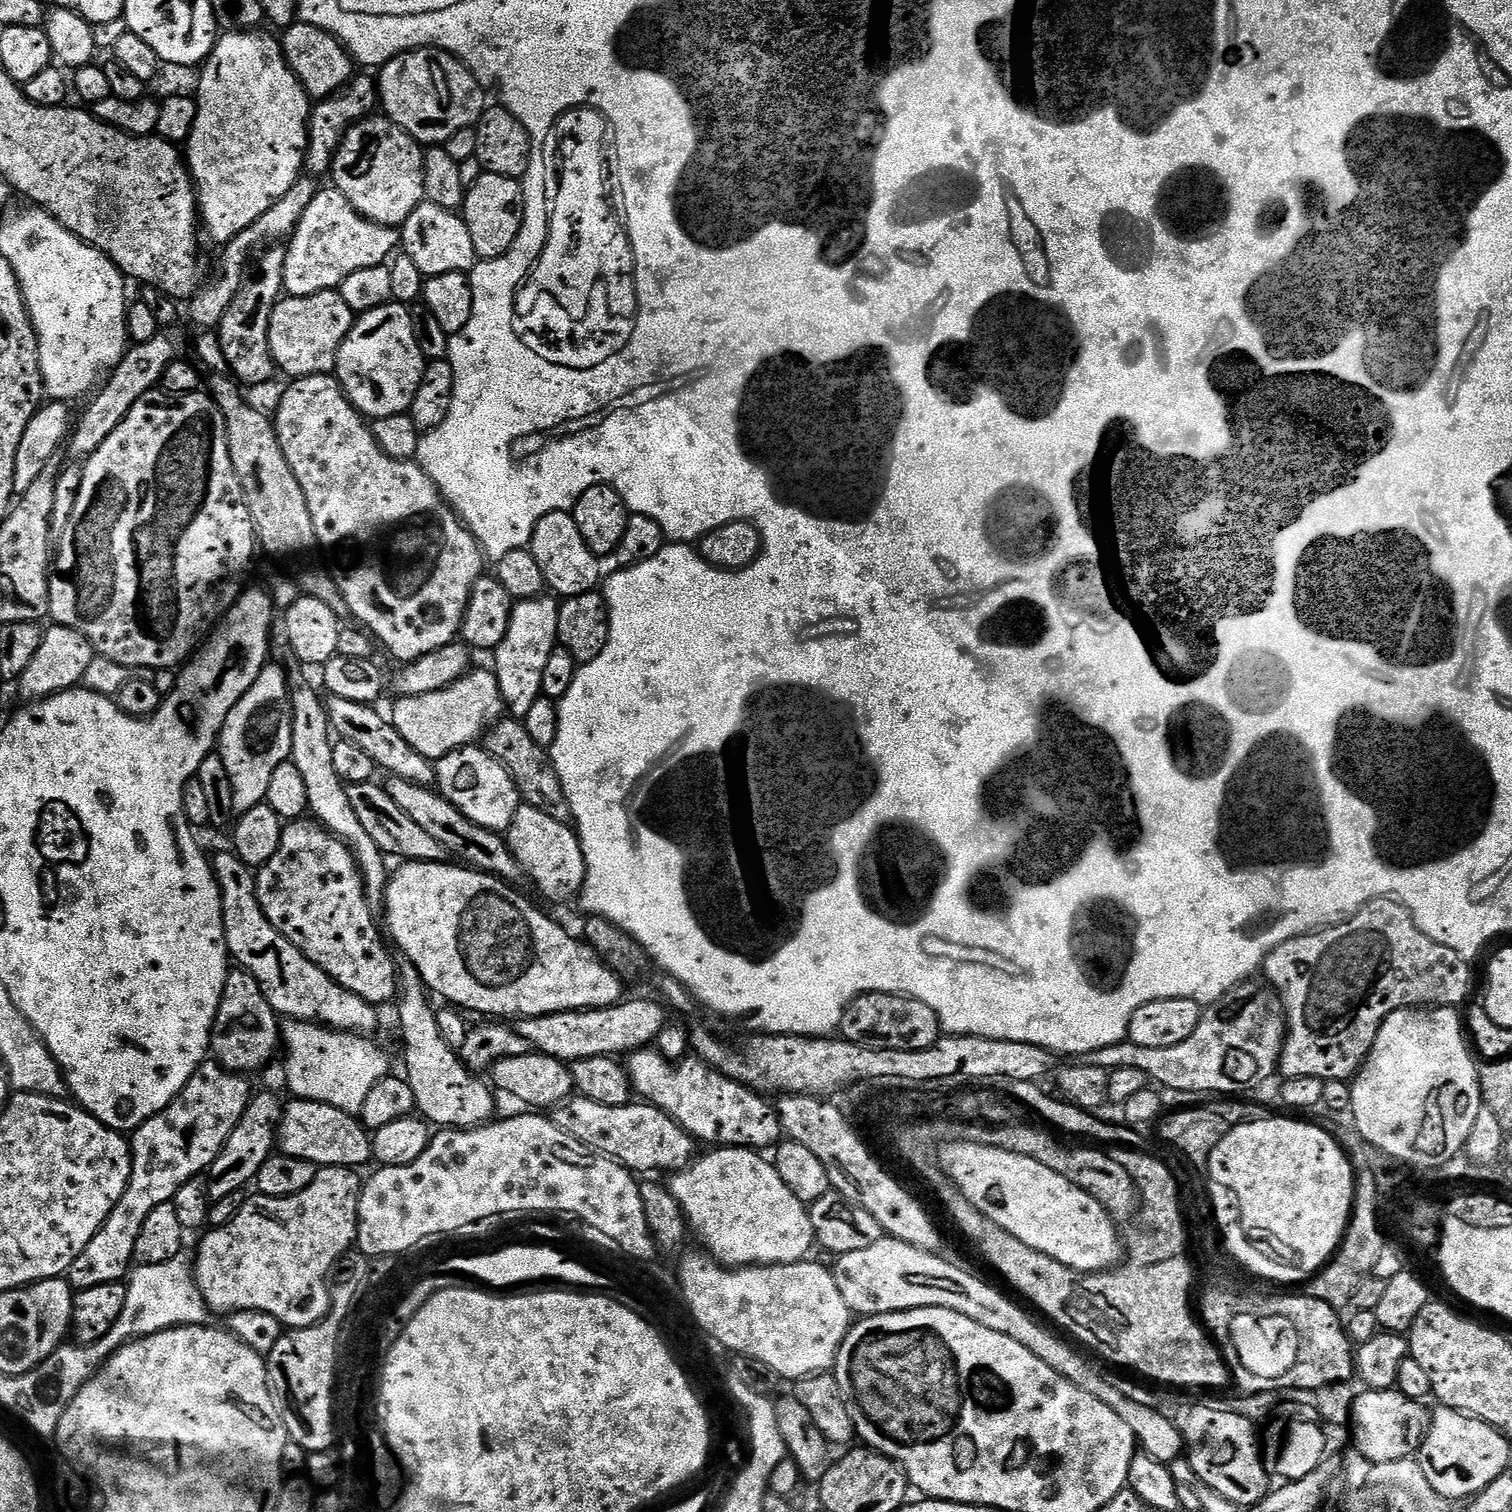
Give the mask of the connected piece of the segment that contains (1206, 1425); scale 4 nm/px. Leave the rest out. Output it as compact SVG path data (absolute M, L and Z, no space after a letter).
M1199 1402L1178 1416L1178 1423L1188 1443L1186 1459L1199 1483L1213 1488L1215 1492L1244 1510L1267 1496L1270 1491L1270 1472L1266 1467L1265 1457L1264 1460L1260 1457L1256 1432L1252 1429L1255 1428L1253 1421L1239 1417L1238 1414L1210 1410L1205 1402Z

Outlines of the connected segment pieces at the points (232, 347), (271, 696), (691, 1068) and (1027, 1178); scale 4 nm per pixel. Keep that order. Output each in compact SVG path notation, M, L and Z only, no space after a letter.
M265 247L247 269L246 276L247 279L238 294L234 294L234 302L230 302L218 329L222 354L226 354L228 369L244 386L264 384L278 372L270 350L270 314L284 292L284 248Z
M269 662L258 674L254 686L238 698L234 710L226 714L226 722L220 731L218 755L230 774L230 786L234 790L234 813L254 810L254 806L265 803L270 790L270 778L278 766L289 763L292 754L292 702L290 699L290 679L275 662Z
M649 1046L631 1053L626 1067L633 1093L674 1118L674 1122L685 1128L697 1142L705 1140L708 1146L753 1150L771 1149L781 1143L782 1129L775 1107L767 1104L761 1093L717 1072L704 1060L685 1058L673 1062Z
M958 1141L941 1147L939 1165L974 1207L1002 1226L1002 1230L1014 1234L1018 1242L1062 1262L1076 1272L1103 1272L1121 1263L1122 1236L1116 1233L1112 1225L1113 1217L1107 1207L1090 1198L1090 1194L1086 1194L1086 1190L1074 1182L1066 1182L1062 1174L1054 1174L1054 1170L1042 1166L1042 1162L1010 1150L988 1146L985 1142L971 1144Z

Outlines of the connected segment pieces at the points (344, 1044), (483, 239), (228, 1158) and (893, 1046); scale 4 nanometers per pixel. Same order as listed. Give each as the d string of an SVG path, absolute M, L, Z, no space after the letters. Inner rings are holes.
M285 1023L282 1028L282 1048L288 1051L291 1095L302 1100L329 1104L343 1112L360 1113L362 1102L366 1102L366 1094L370 1094L374 1085L390 1072L387 1054L372 1043L376 1042L319 1024Z
M481 171L479 178L464 193L462 215L466 222L466 230L470 230L470 238L474 241L474 250L480 260L493 260L510 246L514 246L514 238L522 230L524 221L524 186L520 180L502 178L502 174L490 174Z
M257 1091L253 1095L248 1102L248 1109L234 1126L230 1138L226 1138L218 1158L214 1158L206 1173L209 1201L222 1200L235 1191L245 1191L255 1181L258 1170L262 1170L262 1162L266 1162L277 1147L281 1115L282 1100L274 1093Z
M864 992L846 1006L842 1014L842 1022L838 1029L843 1039L852 1044L863 1044L865 1048L889 1048L890 1050L926 1050L940 1041L942 1029L938 1022L938 1014L926 1006L926 1002L918 1002L913 996L900 996L897 992Z

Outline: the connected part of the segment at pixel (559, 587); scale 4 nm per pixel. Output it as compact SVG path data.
M571 511L551 512L536 523L530 550L534 558L538 558L538 566L542 566L545 585L549 589L553 588L551 591L557 597L567 598L586 594L601 583L601 561L586 546L582 538L582 530L578 530Z

